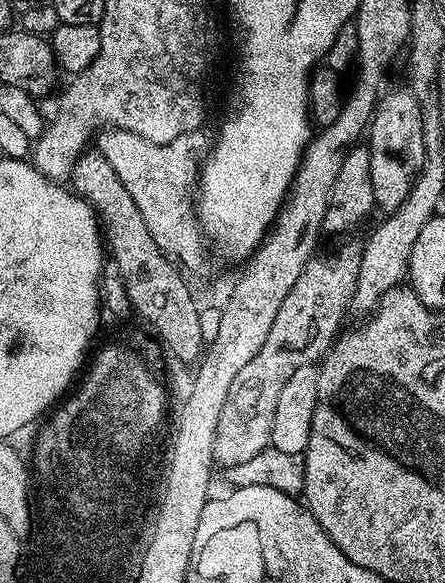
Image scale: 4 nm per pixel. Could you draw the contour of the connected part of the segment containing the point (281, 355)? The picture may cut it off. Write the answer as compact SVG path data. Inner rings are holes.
M345 243L334 255L314 254L309 264L299 273L299 281L291 285L279 314L271 324L267 341L239 369L239 377L231 381L227 399L223 401L223 413L217 419L217 442L213 446L213 460L223 469L245 464L271 444L271 425L275 425L275 409L279 405L279 393L283 385L303 365L314 365L334 346L341 322L350 314L352 295L359 277L362 248Z

